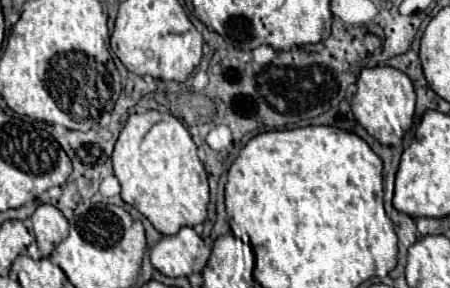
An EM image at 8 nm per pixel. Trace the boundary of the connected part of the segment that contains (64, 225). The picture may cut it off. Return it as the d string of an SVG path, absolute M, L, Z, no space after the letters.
M41 204L31 216L31 224L36 240L29 246L27 254L34 260L47 258L69 234L67 218L51 204Z

